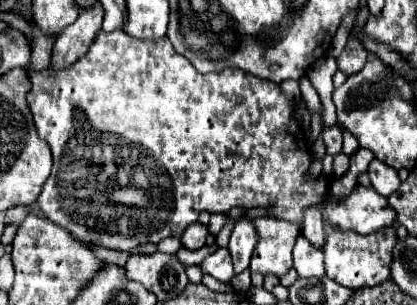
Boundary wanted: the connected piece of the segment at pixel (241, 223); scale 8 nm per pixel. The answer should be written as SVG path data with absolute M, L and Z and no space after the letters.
M239 217L235 221L231 241L227 245L227 249L231 251L231 257L233 257L235 273L241 273L249 267L255 245L257 245L257 229L253 229L253 219Z

